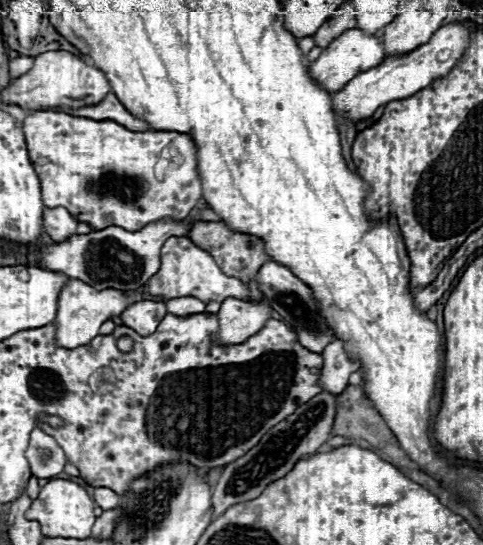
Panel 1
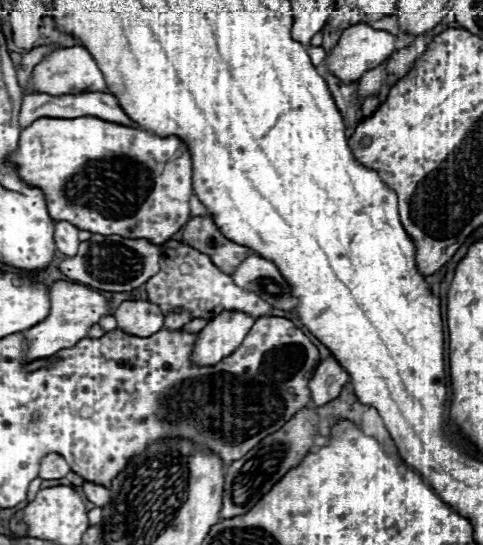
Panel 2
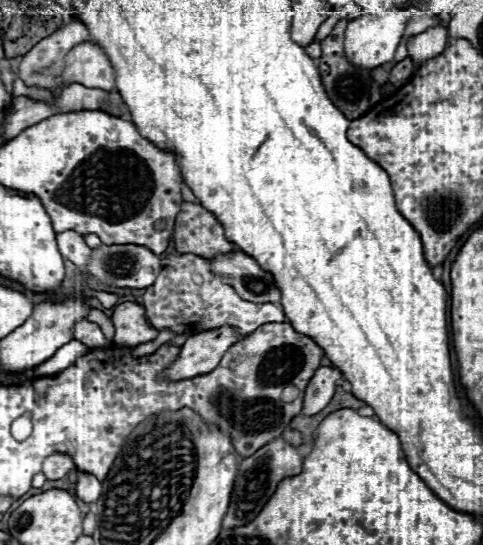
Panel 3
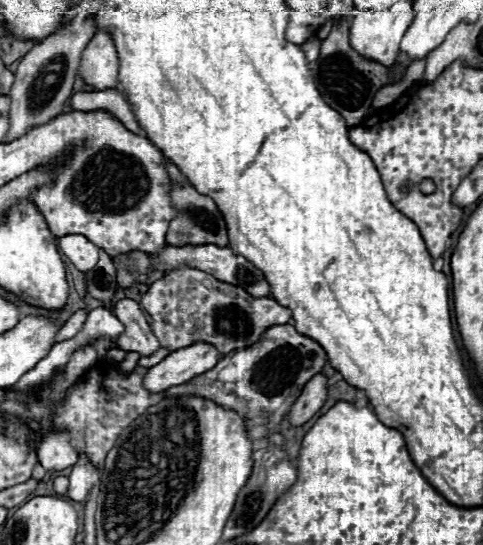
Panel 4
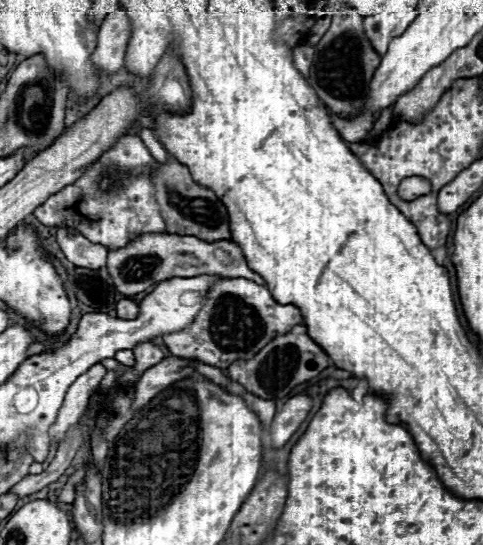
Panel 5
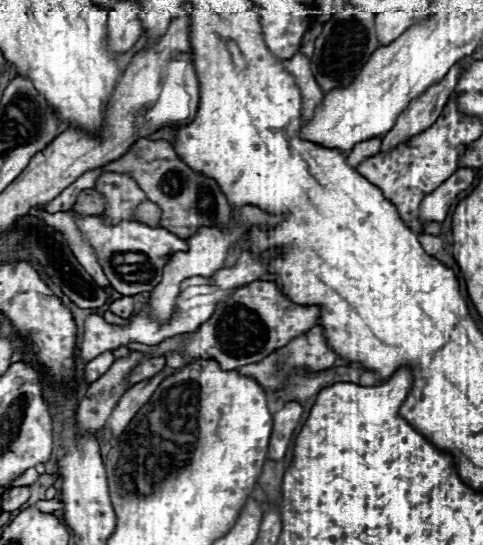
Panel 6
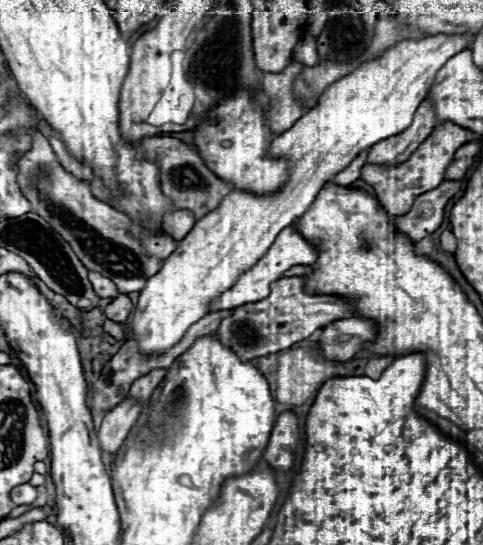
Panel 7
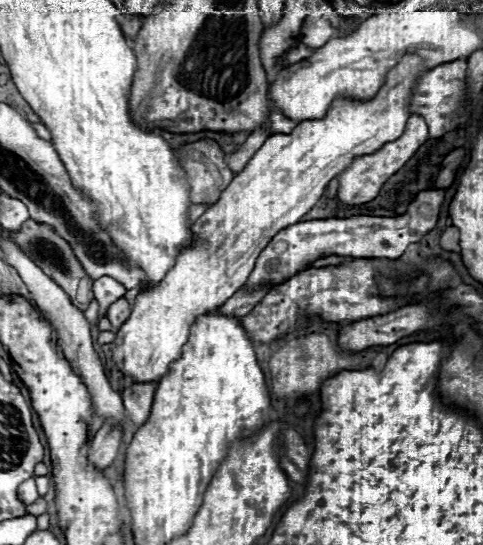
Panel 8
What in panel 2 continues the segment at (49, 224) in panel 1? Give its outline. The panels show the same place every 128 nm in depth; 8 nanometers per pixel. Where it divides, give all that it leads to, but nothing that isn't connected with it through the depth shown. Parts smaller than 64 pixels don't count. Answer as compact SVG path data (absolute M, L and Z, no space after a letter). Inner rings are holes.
M56 222L56 230L54 230L54 242L56 248L64 254L64 256L76 256L80 240L78 240L78 228L74 228L70 222Z

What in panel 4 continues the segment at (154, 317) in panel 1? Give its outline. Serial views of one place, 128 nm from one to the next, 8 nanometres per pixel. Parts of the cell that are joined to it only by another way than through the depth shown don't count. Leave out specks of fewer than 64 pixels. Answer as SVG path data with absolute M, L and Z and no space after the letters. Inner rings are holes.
M124 298L124 300L116 302L114 316L126 326L126 332L122 332L122 336L116 342L118 348L122 348L126 352L138 352L140 356L150 356L160 348L158 338L154 336L150 324L136 300Z

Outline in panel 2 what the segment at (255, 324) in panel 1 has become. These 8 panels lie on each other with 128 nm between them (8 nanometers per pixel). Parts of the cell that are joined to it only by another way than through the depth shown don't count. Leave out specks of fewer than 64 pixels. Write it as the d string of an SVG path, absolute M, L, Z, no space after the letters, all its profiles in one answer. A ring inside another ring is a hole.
M222 312L210 320L198 334L190 362L194 366L214 366L222 358L230 356L238 344L242 344L246 332L256 320L242 312Z

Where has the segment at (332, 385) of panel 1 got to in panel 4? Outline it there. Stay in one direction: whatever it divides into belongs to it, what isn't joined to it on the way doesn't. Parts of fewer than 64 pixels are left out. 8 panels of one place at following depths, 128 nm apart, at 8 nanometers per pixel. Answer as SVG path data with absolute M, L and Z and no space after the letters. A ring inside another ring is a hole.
M318 374L314 376L298 396L298 400L292 404L292 410L288 414L288 420L292 426L306 424L324 404L326 400L326 376Z

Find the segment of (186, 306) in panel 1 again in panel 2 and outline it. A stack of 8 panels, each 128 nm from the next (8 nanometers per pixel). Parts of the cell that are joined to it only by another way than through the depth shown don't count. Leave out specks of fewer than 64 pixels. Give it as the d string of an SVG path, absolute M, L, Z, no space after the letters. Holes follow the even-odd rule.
M172 312L170 316L166 316L166 320L164 320L164 326L168 328L168 330L180 330L184 324L188 324L190 322L190 314L186 314L186 312Z

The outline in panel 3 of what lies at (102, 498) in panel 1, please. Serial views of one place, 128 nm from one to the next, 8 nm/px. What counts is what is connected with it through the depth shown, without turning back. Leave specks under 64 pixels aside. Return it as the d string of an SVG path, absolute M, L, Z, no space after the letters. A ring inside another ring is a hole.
M78 472L78 482L76 482L76 496L90 504L90 502L96 502L98 496L102 492L102 484L100 480L94 476L94 474L88 474L88 472Z

